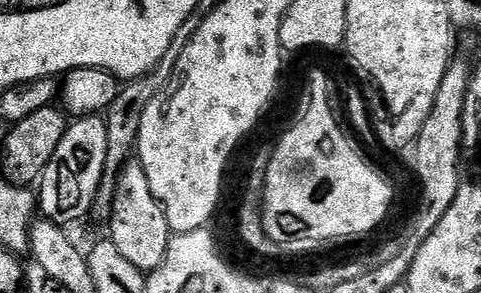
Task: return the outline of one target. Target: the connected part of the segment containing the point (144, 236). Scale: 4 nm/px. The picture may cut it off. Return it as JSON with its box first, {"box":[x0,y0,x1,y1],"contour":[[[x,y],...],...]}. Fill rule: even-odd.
{"box":[109,160,173,271],"contour":[[[137,160],[124,164],[123,171],[115,180],[115,200],[109,225],[109,241],[117,244],[117,249],[139,270],[153,271],[165,260],[173,231],[162,204],[153,196],[153,188],[149,188],[145,168]]]}

